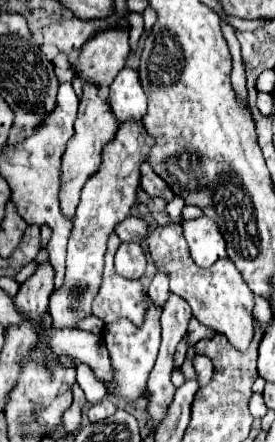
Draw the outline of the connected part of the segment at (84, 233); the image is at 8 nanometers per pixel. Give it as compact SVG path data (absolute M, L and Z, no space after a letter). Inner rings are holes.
M126 121L116 131L114 141L104 147L100 171L94 177L90 177L90 181L82 189L82 199L74 219L74 229L68 241L64 285L50 297L50 313L54 327L76 327L80 319L90 315L90 303L102 279L108 235L122 219L126 219L134 211L136 189L140 181L140 165L146 153L150 151L152 143L154 139L144 133L140 121Z

